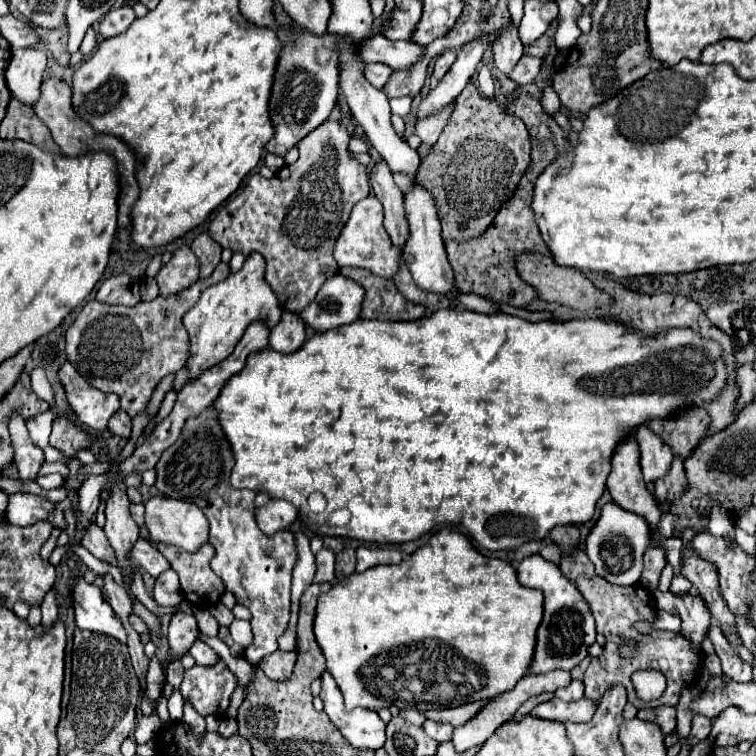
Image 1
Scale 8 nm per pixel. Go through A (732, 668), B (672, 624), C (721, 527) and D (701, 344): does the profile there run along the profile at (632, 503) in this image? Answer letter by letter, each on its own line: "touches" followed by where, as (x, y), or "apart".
A: apart
B: apart
C: apart
D: touches (611, 457)

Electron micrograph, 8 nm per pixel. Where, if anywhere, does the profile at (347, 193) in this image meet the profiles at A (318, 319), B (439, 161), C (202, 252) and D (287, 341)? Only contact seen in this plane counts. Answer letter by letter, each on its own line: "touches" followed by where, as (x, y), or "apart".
A: touches (317, 292)
B: apart
C: touches (214, 240)
D: touches (291, 310)

